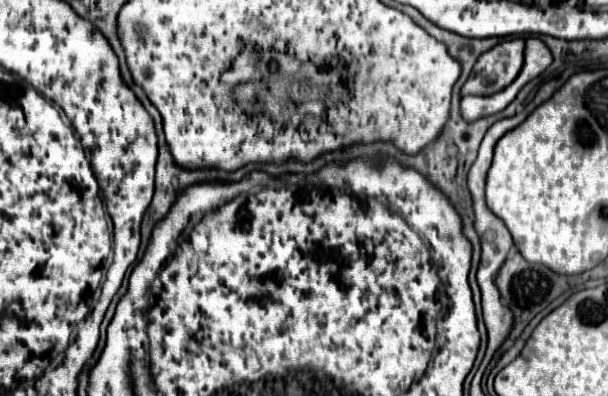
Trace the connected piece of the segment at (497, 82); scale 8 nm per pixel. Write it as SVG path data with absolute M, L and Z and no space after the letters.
M514 38L482 54L478 66L474 66L474 74L462 86L462 96L496 94L506 88L522 70L524 46L526 42L522 38Z

